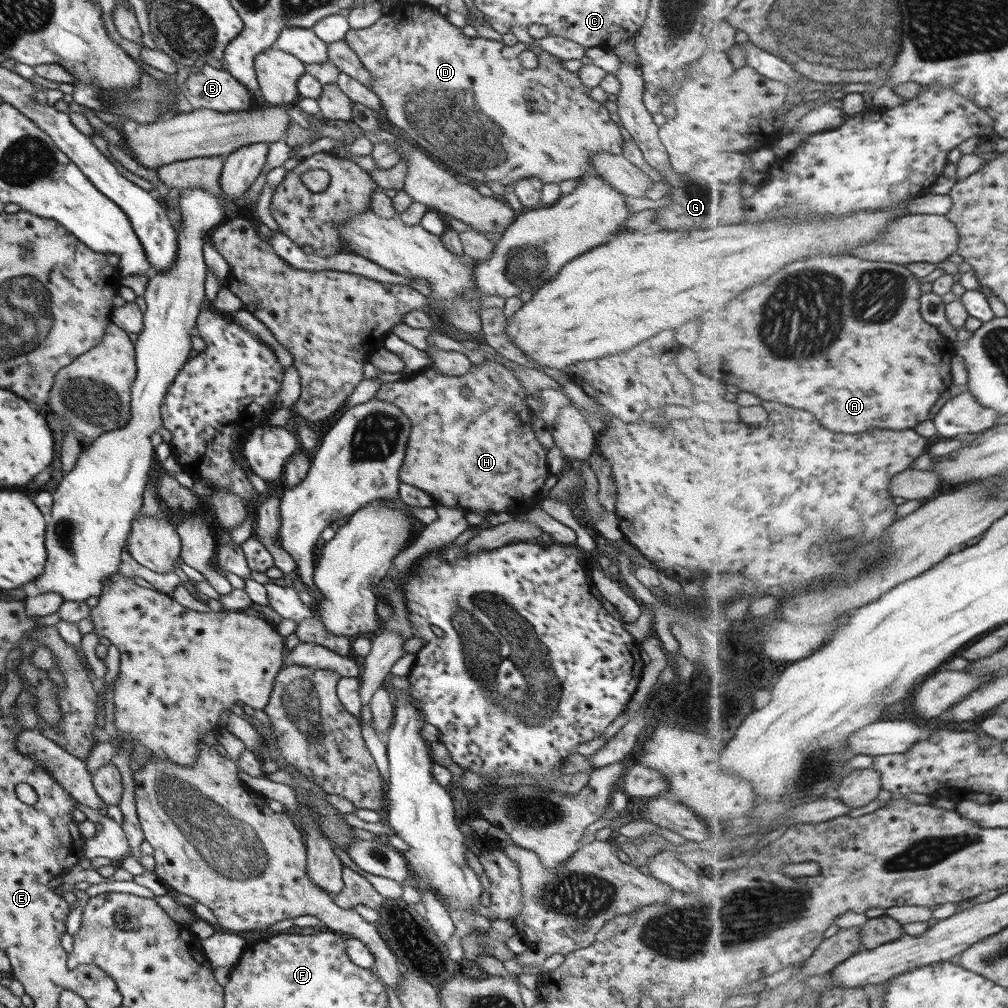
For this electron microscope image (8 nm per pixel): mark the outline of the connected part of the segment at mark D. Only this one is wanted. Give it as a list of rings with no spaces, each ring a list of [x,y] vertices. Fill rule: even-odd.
[[[422,1],[416,3],[399,3],[392,7],[388,14],[383,14],[378,22],[372,24],[368,28],[351,28],[344,38],[347,45],[354,50],[366,70],[373,76],[374,91],[381,100],[383,108],[386,109],[387,120],[402,128],[410,138],[416,140],[416,144],[420,144],[420,148],[424,148],[424,152],[428,152],[428,156],[436,156],[436,160],[440,160],[440,165],[444,164],[444,168],[452,168],[452,172],[456,172],[457,176],[467,176],[468,180],[478,181],[499,181],[502,185],[510,185],[517,181],[528,177],[536,177],[544,185],[548,183],[561,183],[572,178],[581,178],[592,171],[591,156],[597,150],[603,152],[611,152],[612,154],[624,154],[625,140],[620,135],[620,127],[610,118],[610,112],[606,109],[604,103],[594,101],[588,92],[590,89],[586,87],[578,73],[571,72],[566,69],[561,59],[551,55],[548,51],[542,50],[535,43],[518,42],[513,46],[503,44],[503,41],[489,40],[482,37],[468,37],[462,33],[462,29],[450,30],[452,24],[447,17],[438,11],[438,8],[432,8]],[[523,50],[532,50],[539,54],[539,65],[534,70],[526,70],[520,64],[518,56]]]

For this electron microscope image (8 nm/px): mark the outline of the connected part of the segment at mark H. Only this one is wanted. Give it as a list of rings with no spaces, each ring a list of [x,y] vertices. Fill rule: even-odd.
[[[485,358],[482,364],[473,365],[462,375],[445,375],[426,368],[404,380],[382,383],[374,398],[394,403],[411,422],[399,480],[430,493],[436,504],[497,513],[518,506],[520,502],[536,507],[541,487],[550,475],[547,448],[538,441],[532,429],[533,412],[526,397],[524,387],[510,367]],[[463,386],[470,388],[469,396],[462,393]]]

